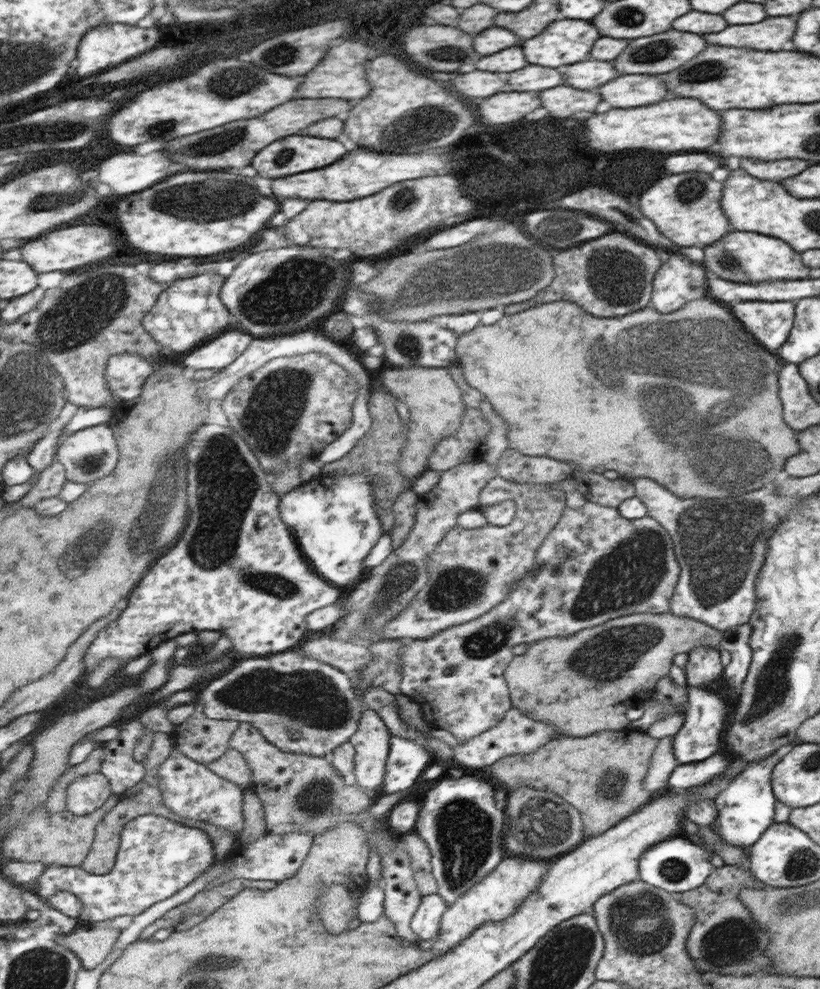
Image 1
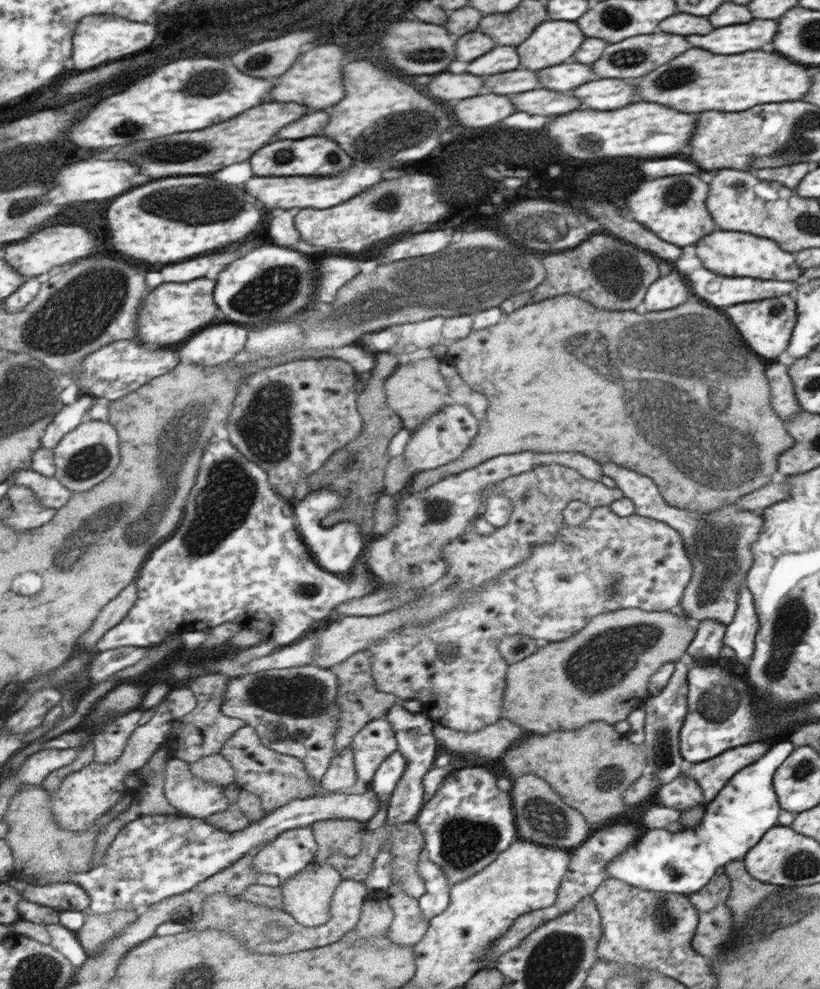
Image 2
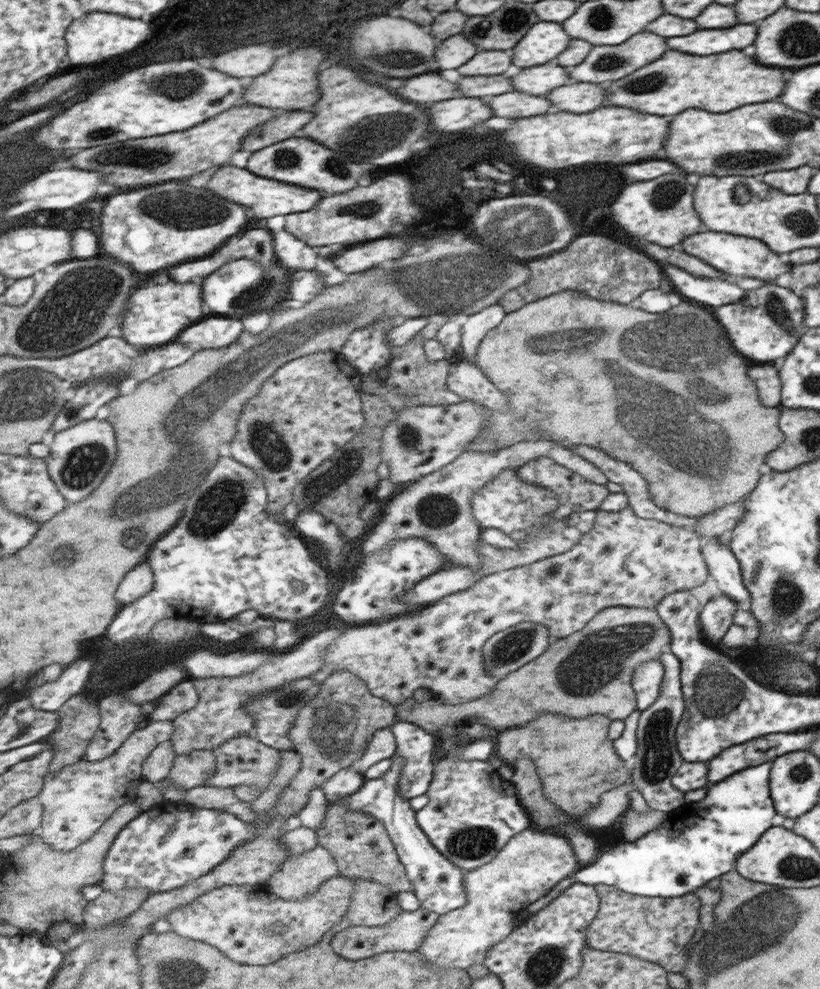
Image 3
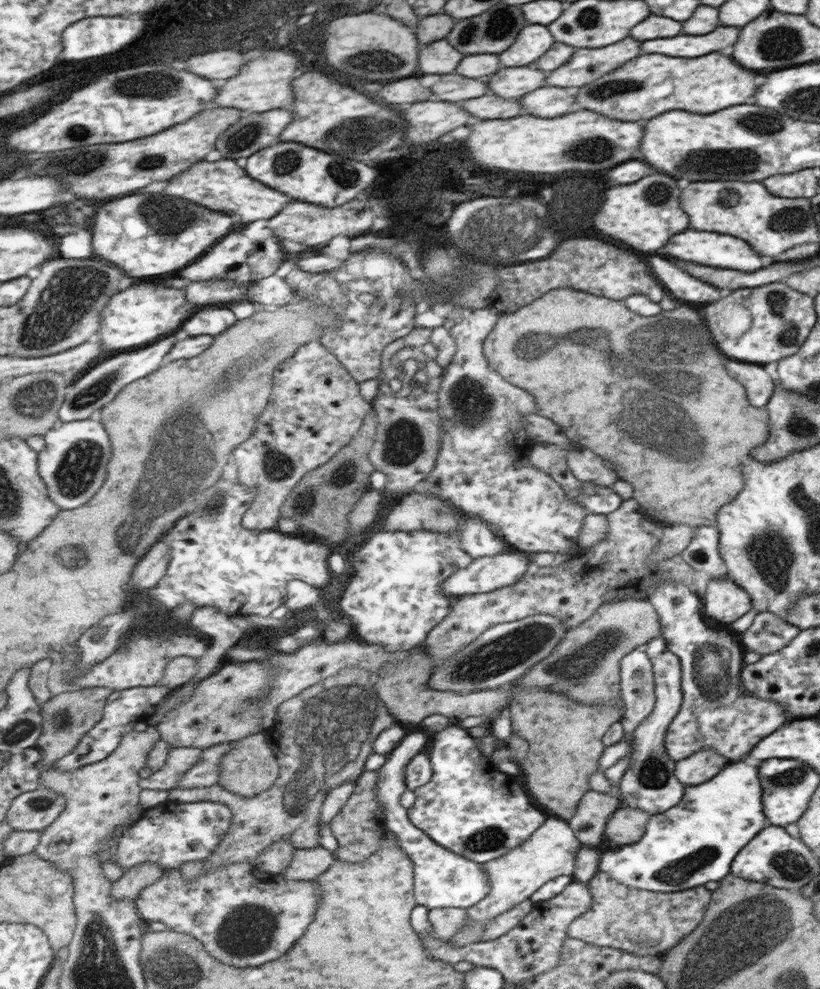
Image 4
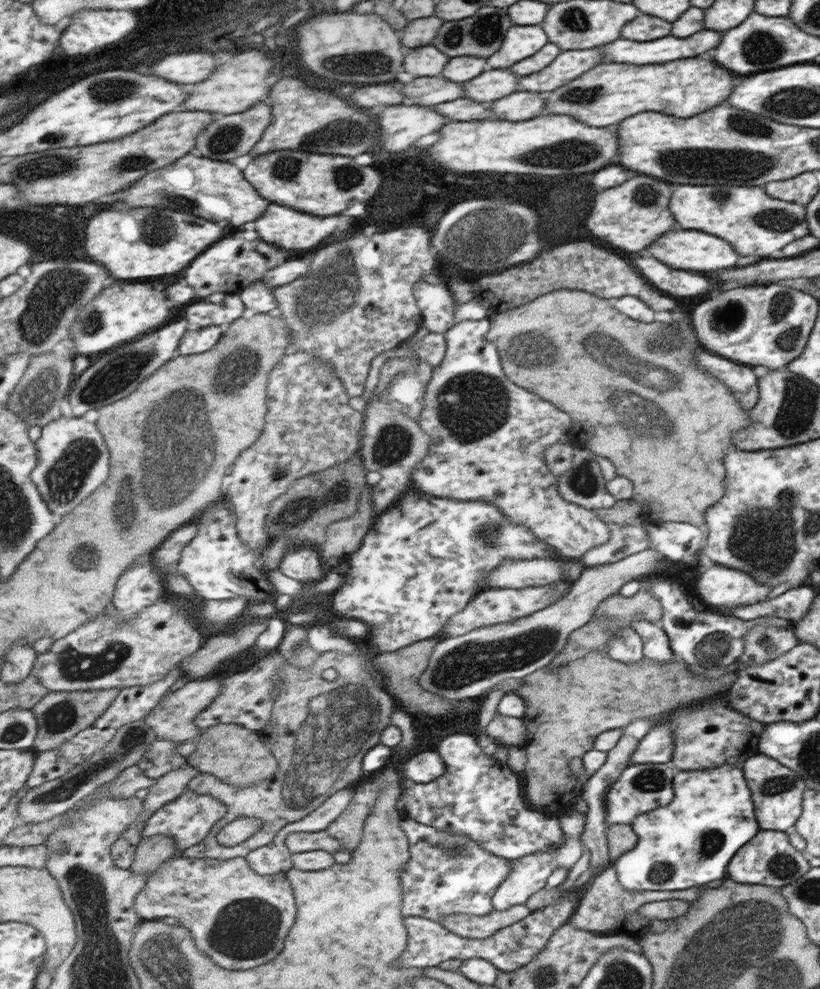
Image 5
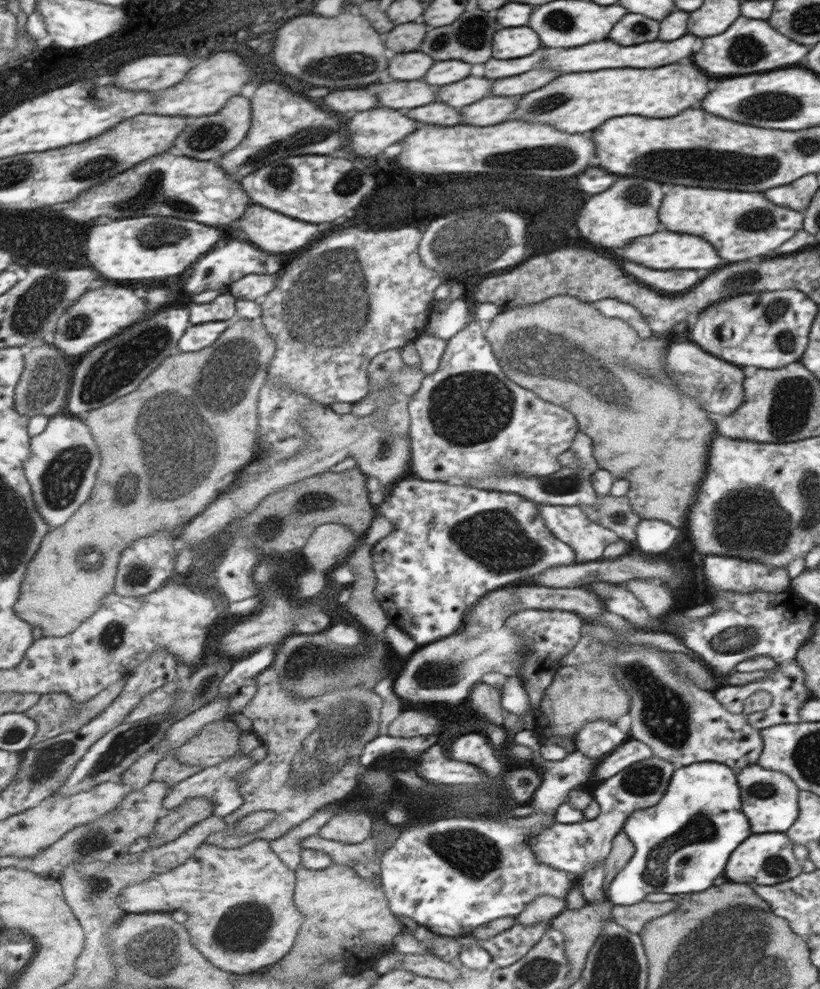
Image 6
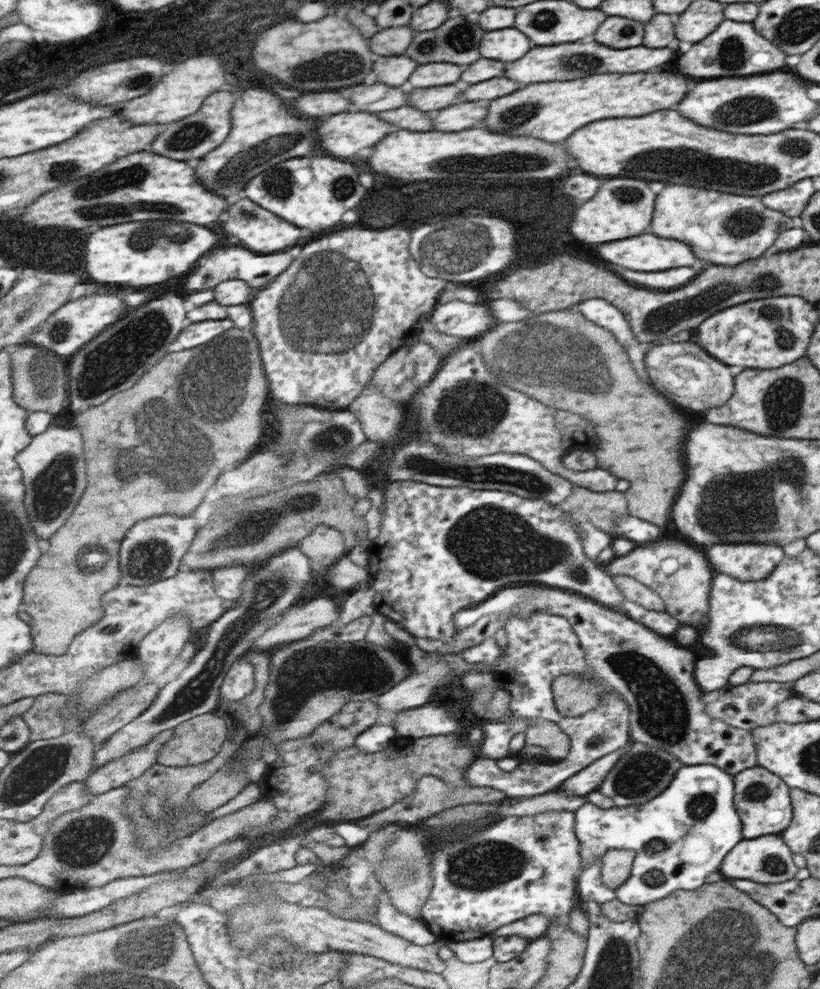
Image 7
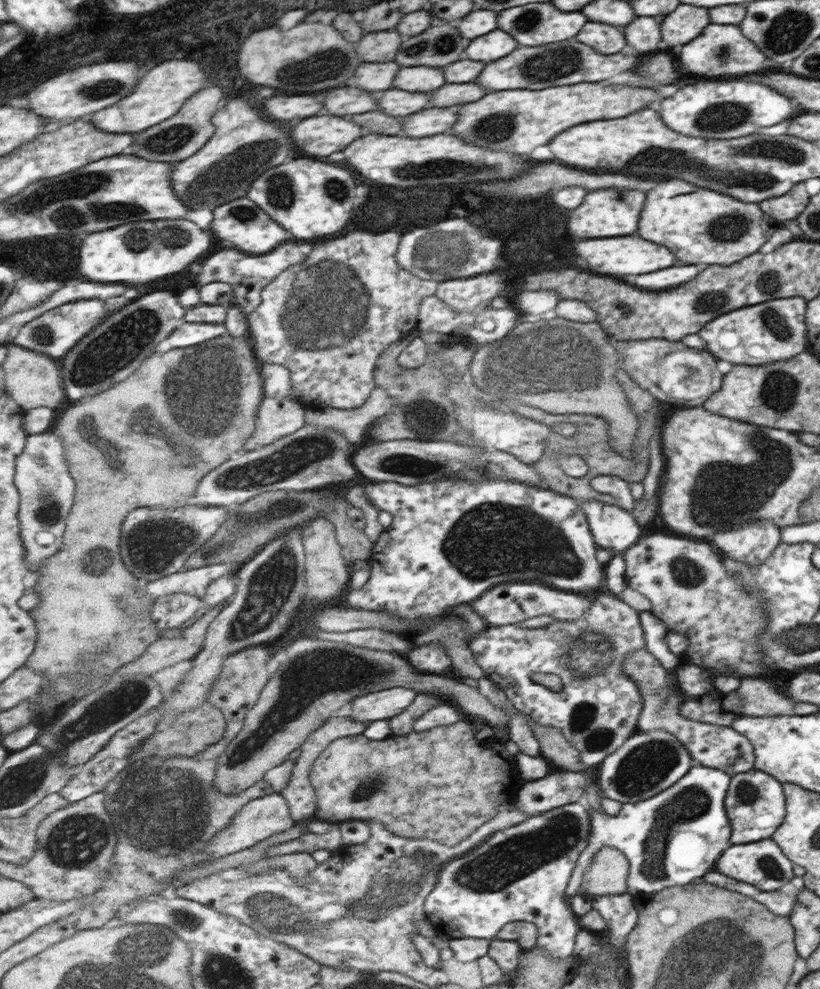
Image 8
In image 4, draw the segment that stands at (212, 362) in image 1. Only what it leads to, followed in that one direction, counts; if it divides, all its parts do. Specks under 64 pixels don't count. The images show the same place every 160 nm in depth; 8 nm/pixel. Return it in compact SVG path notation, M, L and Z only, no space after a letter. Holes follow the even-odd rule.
M207 306L201 312L197 312L191 320L187 320L183 328L187 330L189 337L201 336L201 334L216 337L231 328L237 321L237 316L229 310L229 306Z

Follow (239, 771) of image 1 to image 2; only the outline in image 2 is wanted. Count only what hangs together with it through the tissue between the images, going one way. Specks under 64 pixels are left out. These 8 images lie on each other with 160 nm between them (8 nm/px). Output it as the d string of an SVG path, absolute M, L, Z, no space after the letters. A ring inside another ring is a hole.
M222 754L201 757L197 762L190 763L190 771L203 780L215 784L230 785L236 782L236 772L229 760Z

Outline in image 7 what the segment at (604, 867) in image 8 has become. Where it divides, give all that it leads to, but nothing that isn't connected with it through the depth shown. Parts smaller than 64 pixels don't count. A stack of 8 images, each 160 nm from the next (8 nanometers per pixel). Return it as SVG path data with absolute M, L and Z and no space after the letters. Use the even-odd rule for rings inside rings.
M609 848L603 851L601 881L609 890L617 888L630 873L634 853L623 848Z

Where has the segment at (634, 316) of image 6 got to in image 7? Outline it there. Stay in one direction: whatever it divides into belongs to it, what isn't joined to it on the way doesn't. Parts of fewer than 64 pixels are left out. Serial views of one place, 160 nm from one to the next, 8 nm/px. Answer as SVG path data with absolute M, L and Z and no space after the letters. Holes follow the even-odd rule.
M590 298L567 308L569 312L577 312L589 322L601 326L611 332L617 342L624 348L629 362L635 369L635 374L642 382L646 382L647 376L643 364L643 355L648 344L637 342L629 328L624 314L613 305L603 299Z

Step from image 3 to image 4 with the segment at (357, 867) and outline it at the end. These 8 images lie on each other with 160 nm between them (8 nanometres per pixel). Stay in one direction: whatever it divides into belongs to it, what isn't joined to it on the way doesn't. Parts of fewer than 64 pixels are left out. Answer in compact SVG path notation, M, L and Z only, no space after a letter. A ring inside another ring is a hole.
M365 771L356 783L356 789L344 809L330 822L333 834L339 841L339 848L335 852L337 860L358 863L369 858L379 850L384 834L387 832L384 804L378 795L380 771Z

